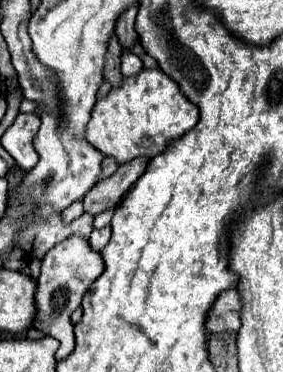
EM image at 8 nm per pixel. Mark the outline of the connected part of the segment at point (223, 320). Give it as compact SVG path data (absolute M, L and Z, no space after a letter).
M225 290L215 300L209 316L207 316L207 330L211 334L215 332L237 332L241 328L241 296L239 290Z

